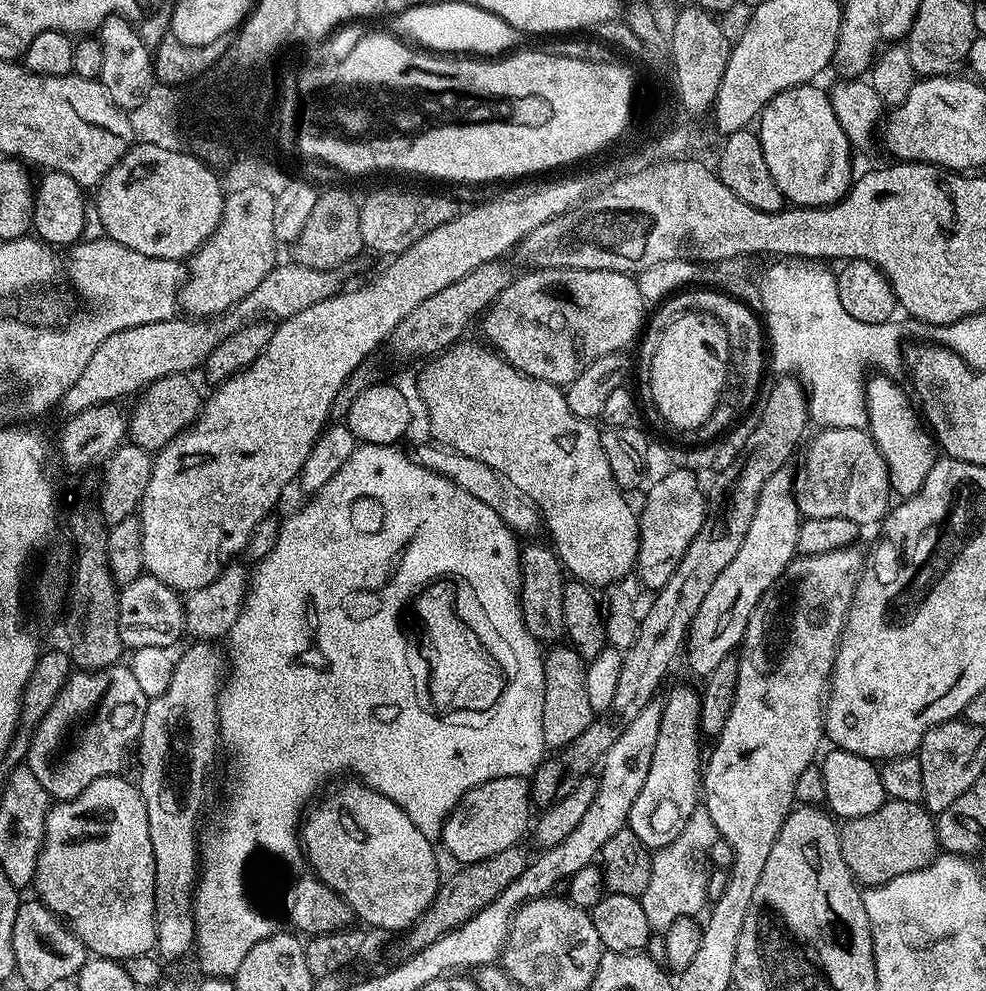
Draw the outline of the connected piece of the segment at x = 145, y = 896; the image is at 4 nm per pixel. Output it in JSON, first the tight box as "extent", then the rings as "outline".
{"extent":[34,775,156,962],"outline":[[[123,775],[103,776],[82,794],[78,794],[73,800],[61,800],[53,803],[48,809],[44,819],[44,845],[40,847],[40,853],[36,859],[36,878],[34,881],[35,895],[41,904],[44,904],[55,916],[61,920],[72,933],[83,942],[92,956],[105,956],[108,960],[121,962],[135,956],[149,955],[156,946],[156,911],[154,910],[154,850],[150,846],[150,822],[146,818],[146,802],[142,798],[139,787],[128,780],[123,780]]]}

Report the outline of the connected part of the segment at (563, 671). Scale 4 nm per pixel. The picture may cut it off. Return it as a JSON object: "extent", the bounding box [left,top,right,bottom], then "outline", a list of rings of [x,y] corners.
{"extent":[542,642,594,750],"outline":[[[560,642],[547,649],[544,657],[544,701],[542,702],[542,738],[545,749],[559,750],[592,725],[594,713],[586,694],[586,661],[567,643]]]}

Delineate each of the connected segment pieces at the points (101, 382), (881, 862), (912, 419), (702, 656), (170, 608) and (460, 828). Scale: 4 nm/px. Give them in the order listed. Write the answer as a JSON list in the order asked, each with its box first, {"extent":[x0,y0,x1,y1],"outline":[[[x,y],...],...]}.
[{"extent":[59,262,341,417],"outline":[[[295,262],[277,263],[276,267],[242,298],[242,302],[233,304],[228,311],[211,318],[173,318],[162,322],[150,322],[146,326],[134,326],[126,330],[118,330],[110,334],[94,350],[90,362],[78,374],[78,382],[66,390],[60,400],[59,407],[64,408],[65,417],[78,414],[96,404],[110,404],[119,401],[119,396],[139,393],[154,380],[163,376],[192,374],[203,365],[204,360],[226,338],[230,338],[237,330],[253,322],[288,320],[294,314],[306,310],[306,306],[314,306],[314,302],[322,302],[326,298],[337,295],[341,291],[340,275],[337,269],[314,270],[310,266],[302,266]]]},{"extent":[840,799,938,885],"outline":[[[885,799],[883,806],[874,810],[874,814],[854,818],[840,828],[840,845],[842,846],[842,858],[846,858],[846,866],[861,885],[885,884],[902,874],[922,870],[931,860],[936,859],[938,855],[936,821],[933,813],[929,812],[923,803],[915,804],[914,802]]]},{"extent":[863,375,938,498],"outline":[[[869,375],[863,385],[864,401],[868,411],[867,431],[877,444],[882,458],[885,459],[889,470],[891,491],[900,498],[915,496],[916,491],[922,486],[922,482],[926,482],[926,474],[930,474],[930,470],[936,464],[938,448],[934,443],[931,431],[922,423],[909,393],[907,391],[904,393],[892,381],[891,375],[875,375]]]},{"extent":[686,467,802,678],"outline":[[[782,467],[770,474],[770,482],[762,486],[762,494],[758,494],[758,506],[754,506],[754,519],[750,521],[750,530],[746,530],[746,538],[742,538],[742,550],[734,554],[730,566],[718,574],[714,586],[706,594],[702,606],[698,606],[698,614],[694,614],[694,622],[688,627],[686,641],[686,656],[688,652],[688,668],[697,678],[709,676],[722,662],[722,658],[733,655],[741,647],[744,631],[748,629],[750,618],[764,597],[764,592],[774,586],[774,582],[787,570],[792,561],[797,559],[798,530],[802,523],[802,515],[793,496],[793,473],[787,467]]]},{"extent":[118,574,185,650],"outline":[[[147,574],[123,585],[118,602],[118,634],[128,650],[146,646],[171,649],[172,643],[179,636],[185,635],[184,602],[181,593],[166,586],[166,582],[158,582],[158,578]]]},{"extent":[440,777,533,865],"outline":[[[525,777],[494,778],[490,782],[482,782],[482,786],[474,786],[460,799],[458,806],[454,806],[446,818],[444,828],[440,831],[440,840],[445,850],[457,860],[457,865],[482,862],[508,847],[519,845],[524,831],[527,828],[529,831],[533,812],[532,790]]]}]

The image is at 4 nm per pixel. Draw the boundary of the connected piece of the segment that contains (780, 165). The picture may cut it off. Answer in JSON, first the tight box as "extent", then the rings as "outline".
{"extent":[758,83,854,208],"outline":[[[815,83],[799,84],[797,88],[778,93],[760,111],[758,117],[762,158],[766,160],[770,178],[774,178],[778,190],[782,190],[784,199],[789,205],[802,208],[827,208],[830,204],[836,204],[848,195],[848,190],[854,183],[853,145],[849,144],[848,136],[842,130],[842,126],[838,126],[838,116],[834,114],[831,95],[825,89],[823,92],[816,87]]]}

